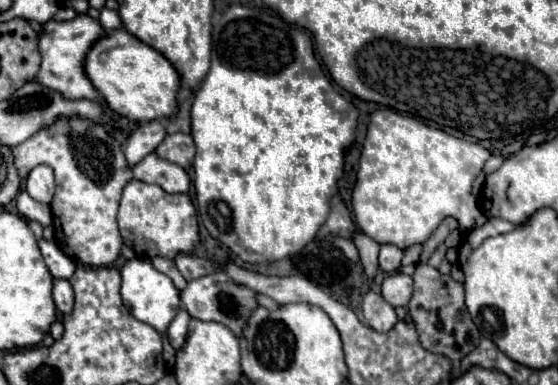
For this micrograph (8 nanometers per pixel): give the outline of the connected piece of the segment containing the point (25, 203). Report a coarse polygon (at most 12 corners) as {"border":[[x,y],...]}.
{"border":[[20,191],[16,205],[22,217],[38,221],[42,227],[52,223],[48,205],[34,201]]}

